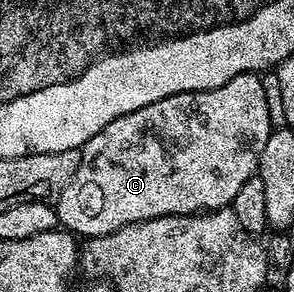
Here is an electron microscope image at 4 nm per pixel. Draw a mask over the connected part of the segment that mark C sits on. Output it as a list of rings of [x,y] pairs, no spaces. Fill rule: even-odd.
[[[256,72],[239,74],[235,78],[231,78],[231,82],[227,82],[218,88],[203,90],[202,92],[175,94],[171,98],[151,102],[151,106],[143,106],[143,110],[131,110],[131,114],[123,114],[123,118],[115,118],[115,122],[103,126],[103,130],[99,130],[99,134],[95,134],[95,138],[88,140],[85,147],[81,149],[79,170],[75,170],[75,178],[71,178],[71,182],[67,182],[63,194],[55,202],[60,227],[64,231],[72,232],[74,237],[77,238],[106,236],[123,226],[143,222],[147,218],[193,216],[197,212],[214,212],[220,208],[230,207],[235,194],[239,194],[239,190],[243,190],[243,182],[247,182],[247,178],[257,175],[259,154],[263,154],[263,146],[267,146],[267,138],[273,129],[273,123],[267,114],[267,98],[263,90],[263,82],[261,76]]]

